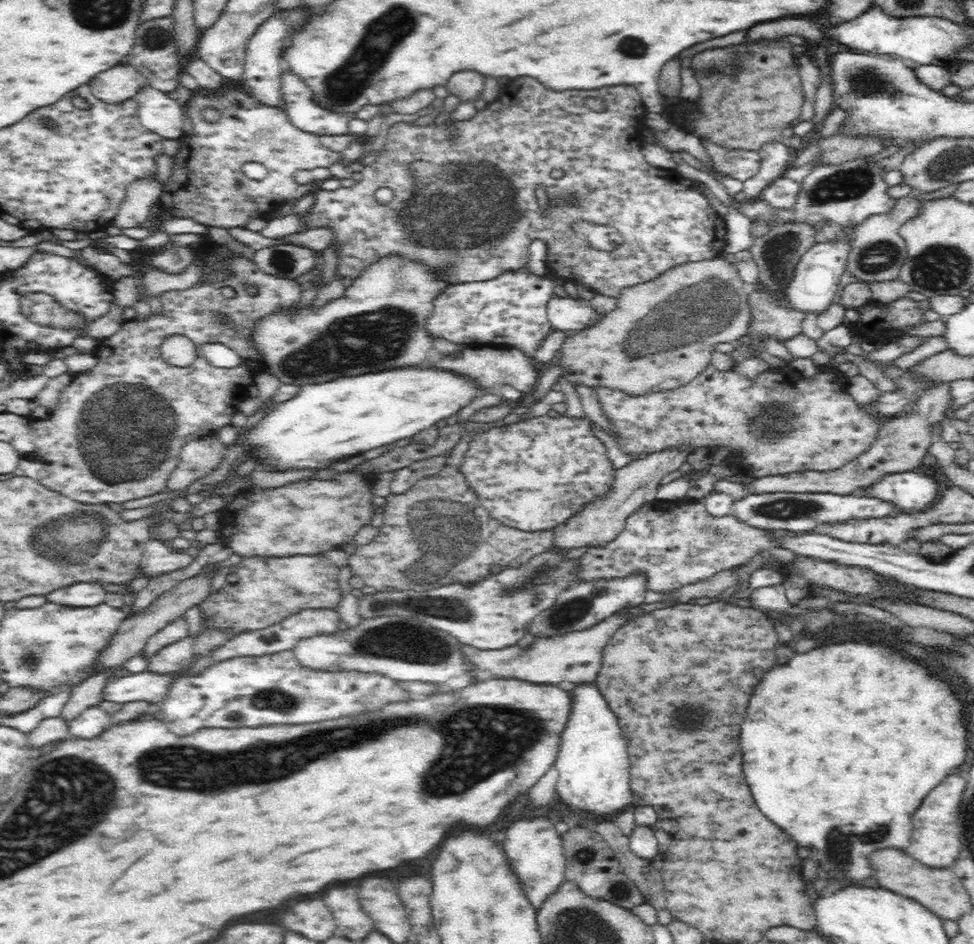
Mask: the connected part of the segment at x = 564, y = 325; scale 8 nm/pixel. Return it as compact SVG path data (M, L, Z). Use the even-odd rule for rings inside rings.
M556 294L548 304L549 321L552 330L556 332L582 332L587 328L596 326L607 315L596 310L585 299L572 299L559 297ZM587 326L587 328L586 328Z

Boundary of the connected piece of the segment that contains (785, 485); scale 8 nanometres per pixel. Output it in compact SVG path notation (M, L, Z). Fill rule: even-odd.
M939 383L936 388L924 392L918 402L912 405L912 412L907 410L905 416L888 418L886 421L882 421L875 441L864 451L858 455L857 459L851 460L846 466L842 468L834 469L828 472L818 471L804 471L804 472L791 472L786 475L778 476L764 476L754 479L750 484L743 484L745 492L750 494L776 494L776 492L787 492L788 494L802 494L804 493L816 493L816 494L838 494L838 495L851 495L855 494L859 489L866 489L880 480L884 480L886 476L890 474L902 474L902 472L910 472L910 470L916 470L920 464L922 464L922 458L926 456L927 450L932 444L932 431L938 426L943 419L943 414L947 409L949 403L949 388L947 383Z

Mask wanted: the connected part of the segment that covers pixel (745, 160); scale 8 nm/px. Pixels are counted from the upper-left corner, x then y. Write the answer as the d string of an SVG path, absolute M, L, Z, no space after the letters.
M702 142L702 144L708 149L708 153L712 155L714 168L717 172L728 174L742 182L752 178L759 172L761 165L759 151L727 150L727 148L707 144L707 142Z

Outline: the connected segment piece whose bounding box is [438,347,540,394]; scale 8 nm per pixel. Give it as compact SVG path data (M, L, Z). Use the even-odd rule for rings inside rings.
M502 347L499 350L490 350L490 348L464 350L458 356L454 354L454 357L444 358L438 366L440 368L458 368L458 372L474 372L474 376L478 376L477 379L484 390L496 384L508 384L524 394L532 392L540 373L539 368L536 368L534 362L526 358L523 352L509 347Z

